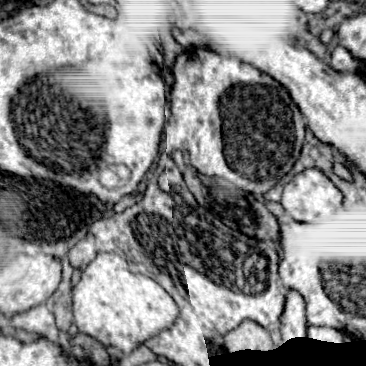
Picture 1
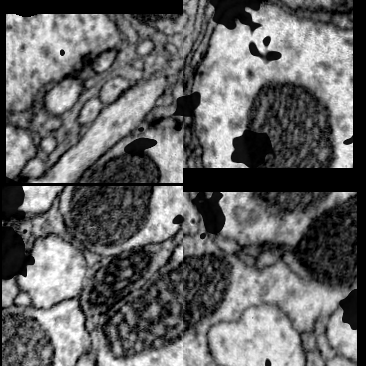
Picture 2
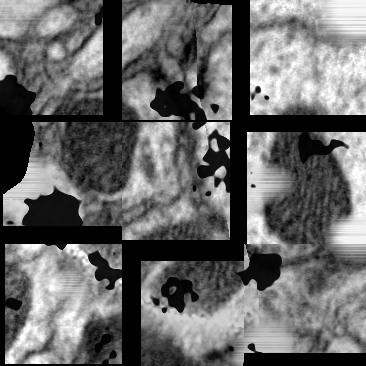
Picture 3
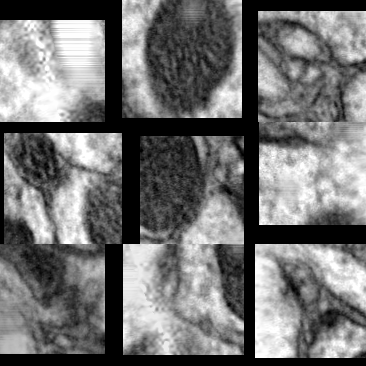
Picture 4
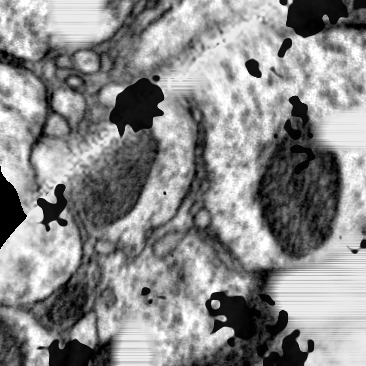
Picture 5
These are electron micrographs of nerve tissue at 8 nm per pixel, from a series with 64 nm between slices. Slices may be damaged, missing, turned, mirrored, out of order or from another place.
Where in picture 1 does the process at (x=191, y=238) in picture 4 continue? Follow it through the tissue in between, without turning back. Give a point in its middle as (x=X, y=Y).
(x=312, y=198)

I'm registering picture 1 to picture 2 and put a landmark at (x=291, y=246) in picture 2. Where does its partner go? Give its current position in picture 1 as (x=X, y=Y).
(x=82, y=211)

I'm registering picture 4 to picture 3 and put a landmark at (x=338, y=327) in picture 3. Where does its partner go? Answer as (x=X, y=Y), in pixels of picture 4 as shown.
(x=21, y=317)

